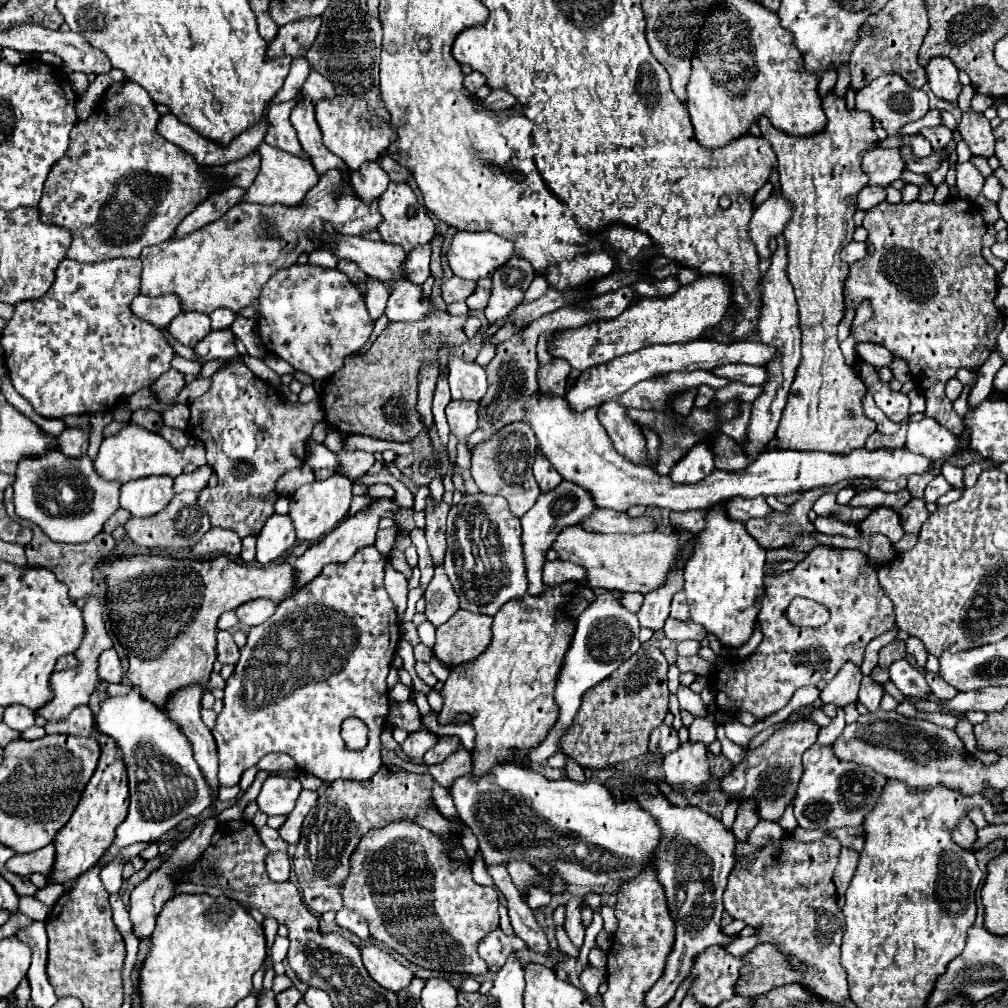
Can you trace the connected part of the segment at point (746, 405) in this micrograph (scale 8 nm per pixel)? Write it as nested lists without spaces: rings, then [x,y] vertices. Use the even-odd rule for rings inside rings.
[[[743,402],[739,416],[721,426],[721,432],[731,436],[733,440],[737,440],[737,444],[747,444],[747,428],[749,428],[749,420],[751,420],[751,406],[753,406],[751,402]]]

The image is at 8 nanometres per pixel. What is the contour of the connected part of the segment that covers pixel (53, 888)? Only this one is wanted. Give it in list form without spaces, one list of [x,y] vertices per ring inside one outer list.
[[[49,883],[42,889],[39,889],[34,895],[35,898],[52,907],[57,903],[57,900],[63,895],[64,888],[61,884]]]

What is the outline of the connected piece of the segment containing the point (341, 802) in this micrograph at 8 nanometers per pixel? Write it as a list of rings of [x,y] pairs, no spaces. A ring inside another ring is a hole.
[[[383,766],[373,778],[363,782],[335,780],[319,796],[317,804],[305,816],[301,840],[297,842],[297,852],[293,856],[293,868],[299,878],[303,900],[315,914],[339,912],[343,908],[339,884],[345,880],[349,870],[349,856],[357,848],[361,836],[371,828],[381,828],[393,820],[413,820],[439,836],[449,836],[455,832],[449,828],[449,820],[442,814],[427,808],[431,802],[431,774],[411,774],[397,770],[393,766]]]

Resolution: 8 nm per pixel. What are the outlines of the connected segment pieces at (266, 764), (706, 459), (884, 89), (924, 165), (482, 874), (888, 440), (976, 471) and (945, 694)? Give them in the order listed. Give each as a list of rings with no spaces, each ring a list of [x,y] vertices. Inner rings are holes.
[[[269,754],[261,762],[257,762],[257,768],[267,772],[285,772],[295,768],[295,760],[291,760],[291,756],[287,754]]]
[[[705,438],[697,442],[673,468],[671,468],[671,480],[673,482],[683,482],[683,484],[693,484],[703,480],[715,470],[715,460],[713,460],[713,450],[709,448],[711,442]]]
[[[887,74],[887,76],[879,76],[875,78],[871,84],[863,86],[859,92],[857,92],[857,102],[855,106],[859,110],[867,110],[875,120],[881,122],[881,126],[885,128],[887,136],[899,136],[899,130],[913,122],[913,120],[919,120],[927,114],[929,110],[929,98],[923,90],[917,90],[913,86],[909,86],[899,74]]]
[[[951,140],[949,146],[947,146],[943,152],[933,152],[927,160],[919,160],[919,158],[915,158],[913,152],[911,152],[911,148],[909,148],[907,144],[899,148],[901,156],[905,158],[905,166],[907,166],[907,170],[917,172],[917,174],[929,174],[929,172],[933,172],[933,170],[939,166],[939,162],[941,162],[943,158],[949,156],[951,150],[955,150],[955,140]]]
[[[481,854],[475,858],[475,864],[471,866],[471,870],[473,870],[473,878],[475,878],[475,882],[477,882],[477,884],[493,886],[493,880],[491,880],[491,876],[489,876],[489,872],[487,872],[485,864],[481,864]]]
[[[909,418],[901,422],[901,428],[895,434],[881,434],[875,432],[867,438],[867,450],[877,450],[877,448],[901,448],[905,444],[905,434],[907,434]]]
[[[982,460],[980,462],[973,462],[963,469],[964,485],[966,488],[971,488],[975,485],[977,478],[983,470],[999,466],[1000,463],[991,460]]]
[[[925,672],[925,678],[927,678],[927,684],[931,688],[931,692],[939,698],[939,700],[945,700],[945,698],[953,698],[957,694],[957,690],[953,686],[947,686],[945,680],[941,680],[941,676],[933,674],[933,672]]]

